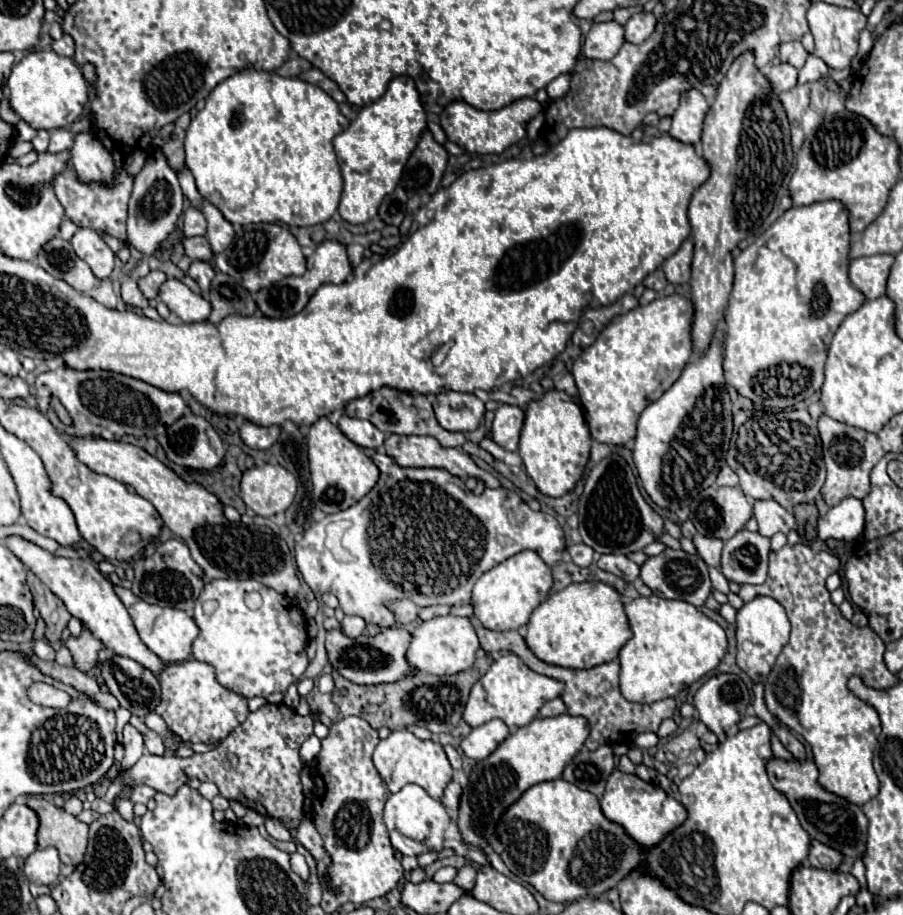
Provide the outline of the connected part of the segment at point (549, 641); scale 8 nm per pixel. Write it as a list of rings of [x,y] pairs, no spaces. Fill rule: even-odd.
[[[602,582],[570,584],[548,596],[530,616],[526,644],[546,664],[562,668],[592,668],[618,656],[620,646],[632,636],[620,594]]]

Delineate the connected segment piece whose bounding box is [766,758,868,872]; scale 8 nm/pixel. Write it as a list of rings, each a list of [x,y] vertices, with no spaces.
[[[770,758],[766,762],[766,770],[768,770],[768,778],[772,782],[772,786],[782,792],[790,806],[794,808],[802,828],[810,834],[810,838],[820,840],[836,850],[840,850],[844,854],[844,864],[840,866],[840,870],[850,872],[852,860],[856,856],[864,854],[864,838],[866,838],[866,828],[868,828],[868,820],[864,818],[860,806],[850,804],[830,792],[826,792],[818,782],[818,770],[816,764],[810,760],[782,760],[782,758]]]

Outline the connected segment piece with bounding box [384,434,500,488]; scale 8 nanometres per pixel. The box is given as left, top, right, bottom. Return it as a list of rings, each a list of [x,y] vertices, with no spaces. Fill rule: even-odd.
[[[390,434],[384,442],[384,448],[386,448],[386,454],[390,458],[394,458],[398,466],[404,466],[404,468],[442,468],[442,470],[448,470],[450,474],[458,476],[458,478],[470,478],[472,476],[472,478],[484,482],[486,488],[498,488],[500,486],[498,480],[490,472],[478,468],[466,452],[462,452],[458,448],[444,448],[432,436],[398,436],[398,434]]]

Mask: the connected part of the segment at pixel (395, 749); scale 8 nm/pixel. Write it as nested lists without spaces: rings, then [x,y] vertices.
[[[394,730],[386,740],[380,740],[380,744],[374,750],[374,766],[388,784],[390,792],[398,792],[406,784],[418,784],[424,788],[432,798],[440,798],[446,784],[452,778],[452,766],[448,762],[448,756],[444,748],[434,740],[420,740],[408,730]]]

